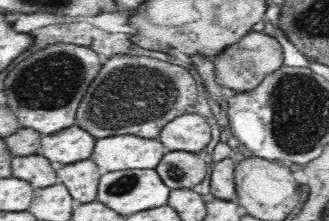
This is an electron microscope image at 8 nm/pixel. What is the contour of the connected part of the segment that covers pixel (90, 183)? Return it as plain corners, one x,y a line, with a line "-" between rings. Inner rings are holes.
90,158
56,167
57,180
68,187
75,204
97,200
101,177
98,165

